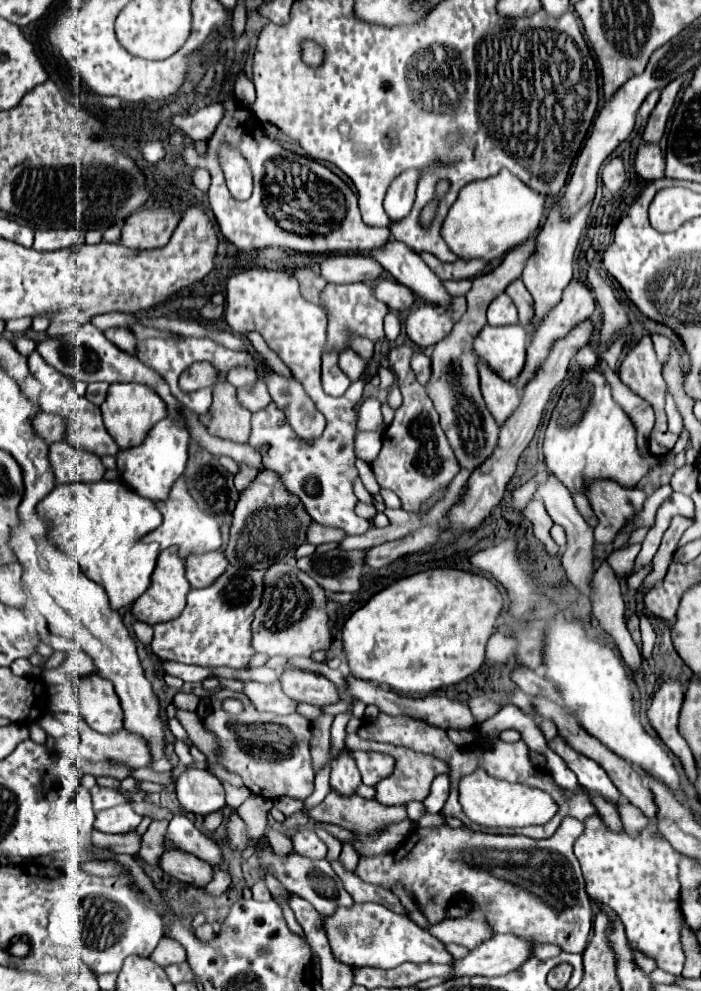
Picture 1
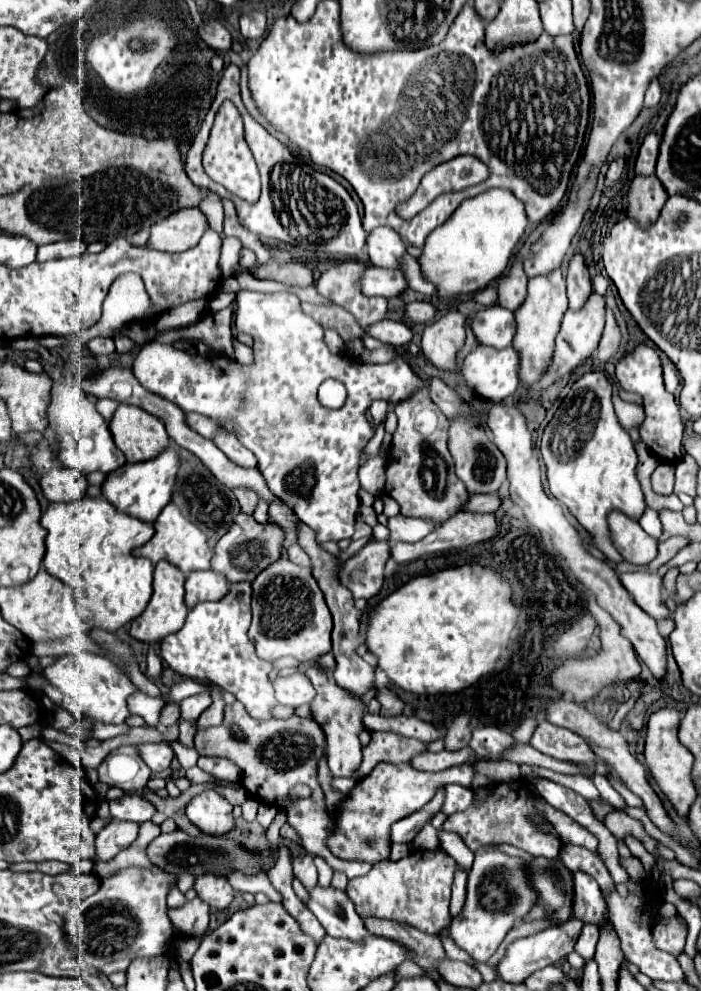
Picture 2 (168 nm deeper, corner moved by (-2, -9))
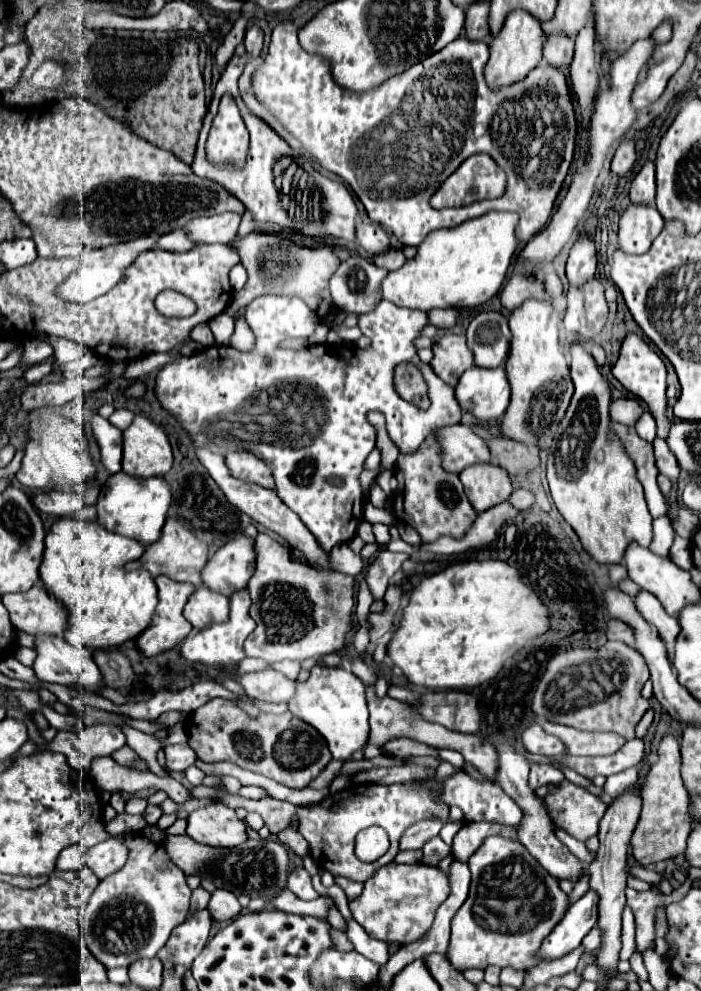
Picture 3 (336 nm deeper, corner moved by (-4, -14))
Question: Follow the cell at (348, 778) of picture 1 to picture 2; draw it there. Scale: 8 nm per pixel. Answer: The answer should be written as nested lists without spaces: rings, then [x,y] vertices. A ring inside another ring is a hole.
[[[310,667],[310,669],[306,669],[306,675],[310,677],[310,681],[316,689],[316,697],[310,707],[312,707],[314,721],[326,733],[326,759],[328,759],[330,771],[334,777],[354,777],[354,773],[358,771],[358,767],[362,763],[362,753],[360,753],[362,745],[358,741],[358,733],[362,729],[364,709],[362,709],[362,705],[358,705],[358,701],[354,701],[354,697],[346,697],[346,693],[342,693],[342,689],[338,689],[338,685],[332,685],[328,675],[322,669]]]

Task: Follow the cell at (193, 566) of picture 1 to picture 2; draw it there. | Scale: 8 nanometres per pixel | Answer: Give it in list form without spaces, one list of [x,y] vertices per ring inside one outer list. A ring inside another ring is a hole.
[[[212,569],[192,571],[186,579],[186,605],[194,607],[198,601],[218,601],[226,595],[228,581],[222,573]]]

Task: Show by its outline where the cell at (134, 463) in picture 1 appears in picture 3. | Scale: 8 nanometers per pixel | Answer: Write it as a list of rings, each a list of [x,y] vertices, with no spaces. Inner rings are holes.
[[[124,472],[112,474],[100,490],[98,496],[98,522],[106,526],[108,532],[140,540],[142,544],[152,544],[160,538],[160,530],[166,522],[166,512],[170,506],[170,486],[162,478],[136,478]]]

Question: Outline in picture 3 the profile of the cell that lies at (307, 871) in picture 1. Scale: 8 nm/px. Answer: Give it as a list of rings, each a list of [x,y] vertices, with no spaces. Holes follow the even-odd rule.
[[[350,920],[348,922],[348,938],[350,942],[354,944],[356,952],[360,952],[362,956],[366,956],[368,960],[384,966],[390,958],[390,950],[388,950],[388,944],[386,942],[380,942],[372,936],[366,934],[366,930],[356,922],[356,920]]]

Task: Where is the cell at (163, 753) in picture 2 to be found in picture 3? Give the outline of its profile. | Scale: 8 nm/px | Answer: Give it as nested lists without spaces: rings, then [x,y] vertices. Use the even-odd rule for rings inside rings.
[[[188,744],[166,746],[166,764],[172,772],[184,772],[196,762],[196,752]]]

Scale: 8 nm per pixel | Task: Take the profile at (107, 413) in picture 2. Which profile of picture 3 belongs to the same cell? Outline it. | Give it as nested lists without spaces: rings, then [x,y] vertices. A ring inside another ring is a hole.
[[[116,410],[112,416],[110,416],[110,422],[120,428],[120,430],[126,430],[130,424],[132,424],[132,418],[134,414],[130,410]]]

